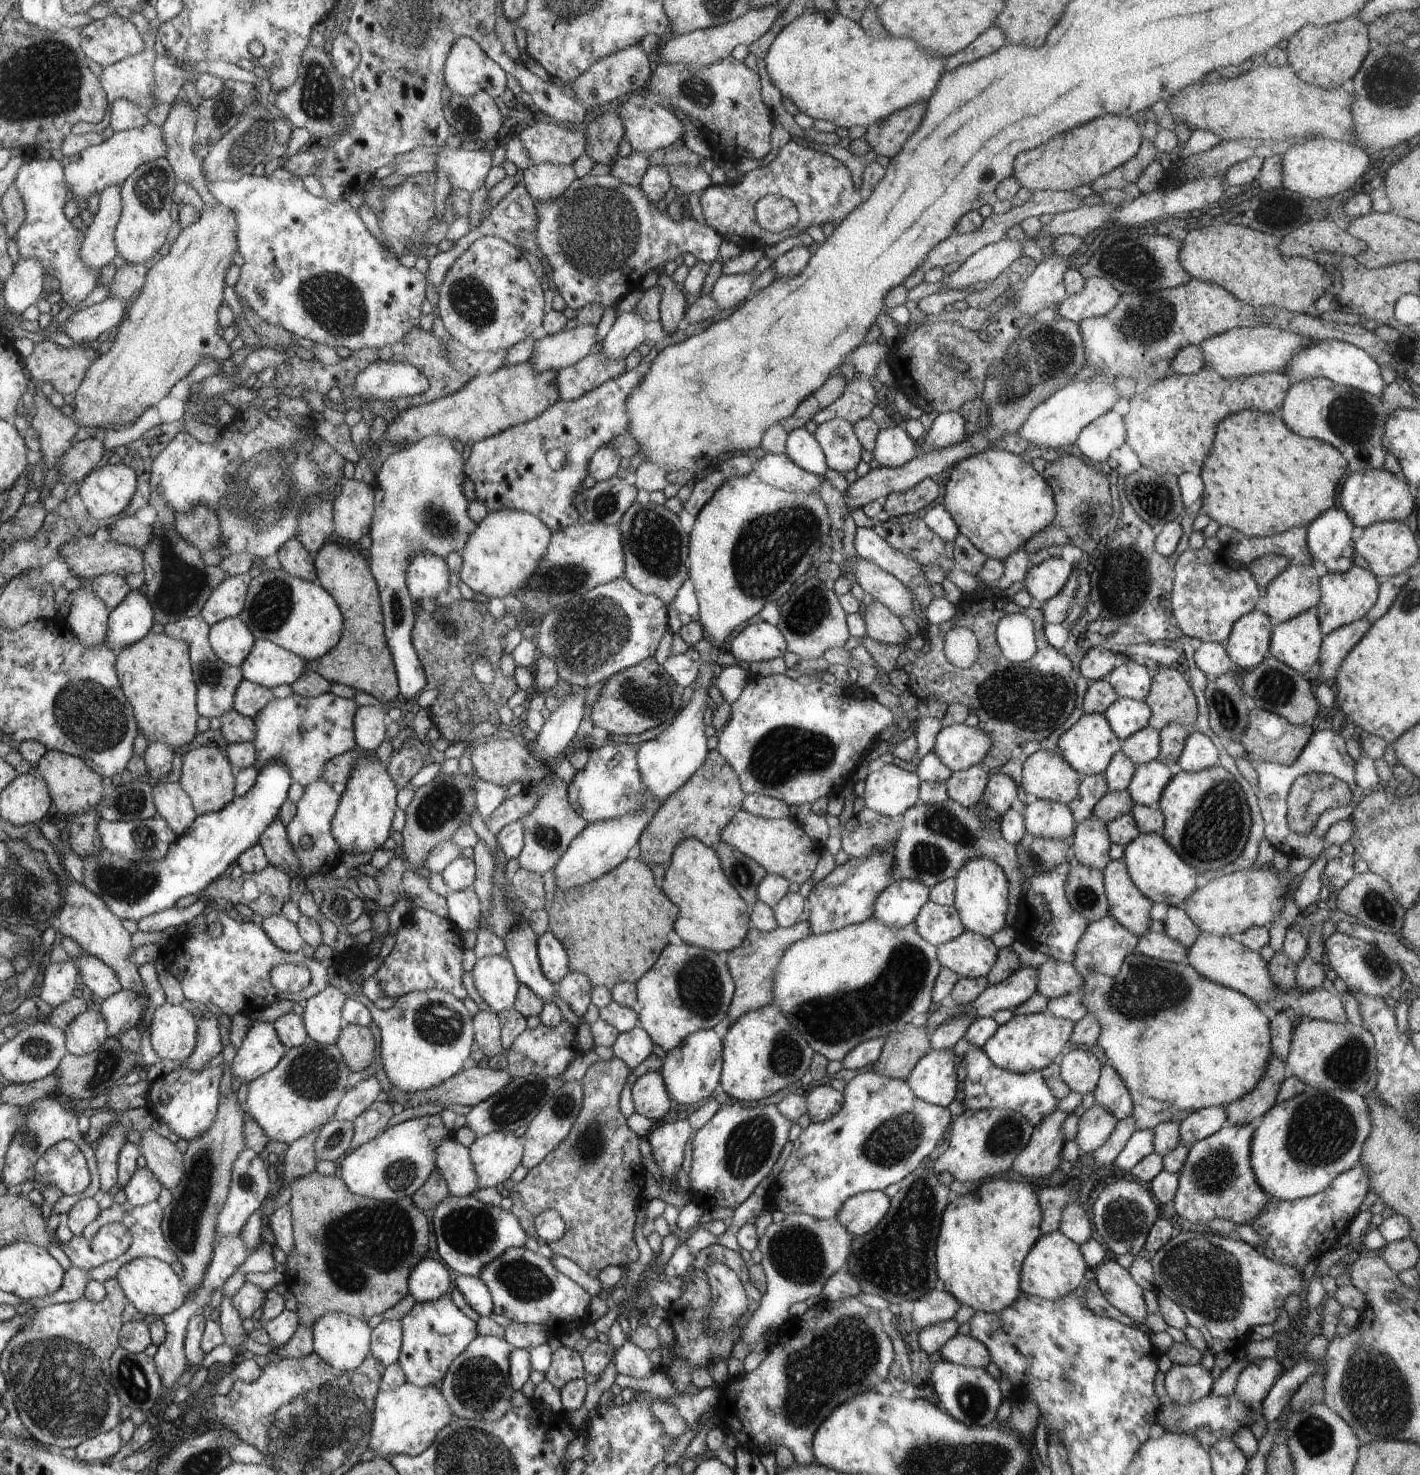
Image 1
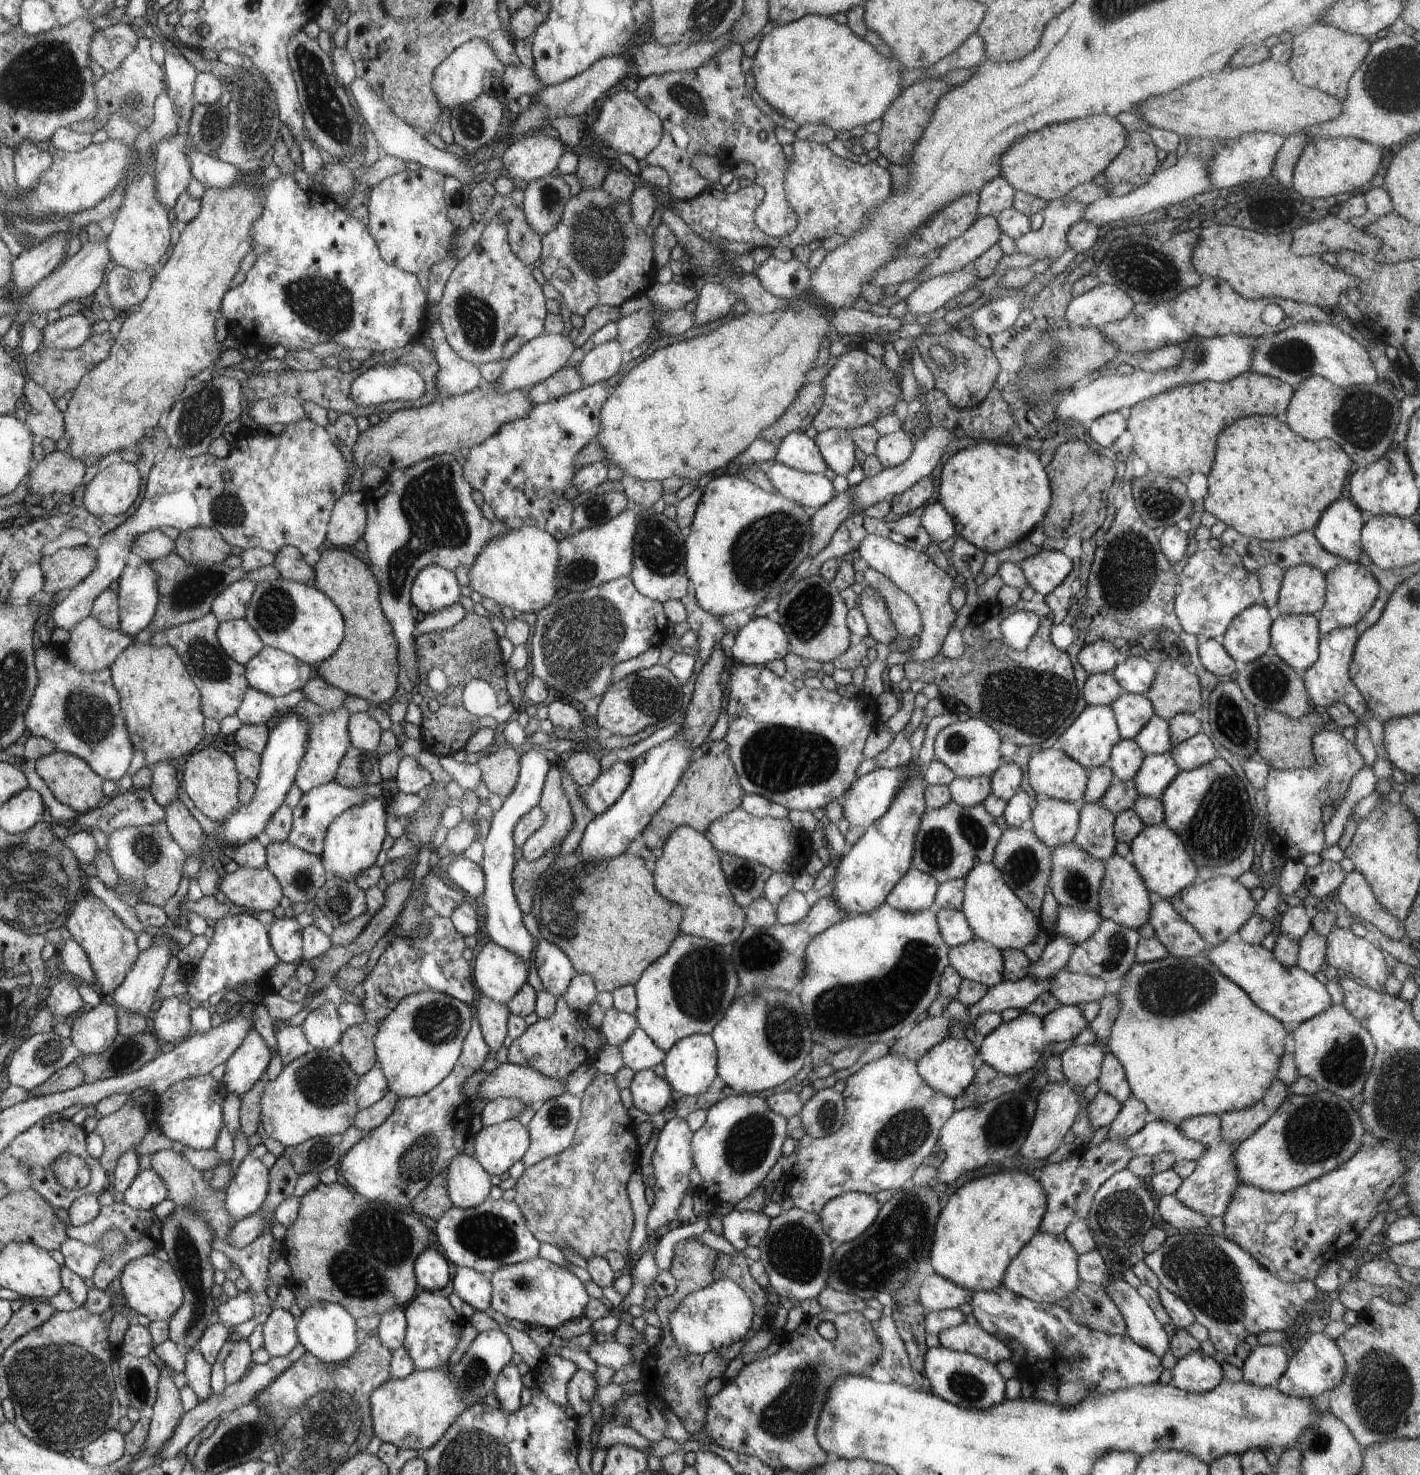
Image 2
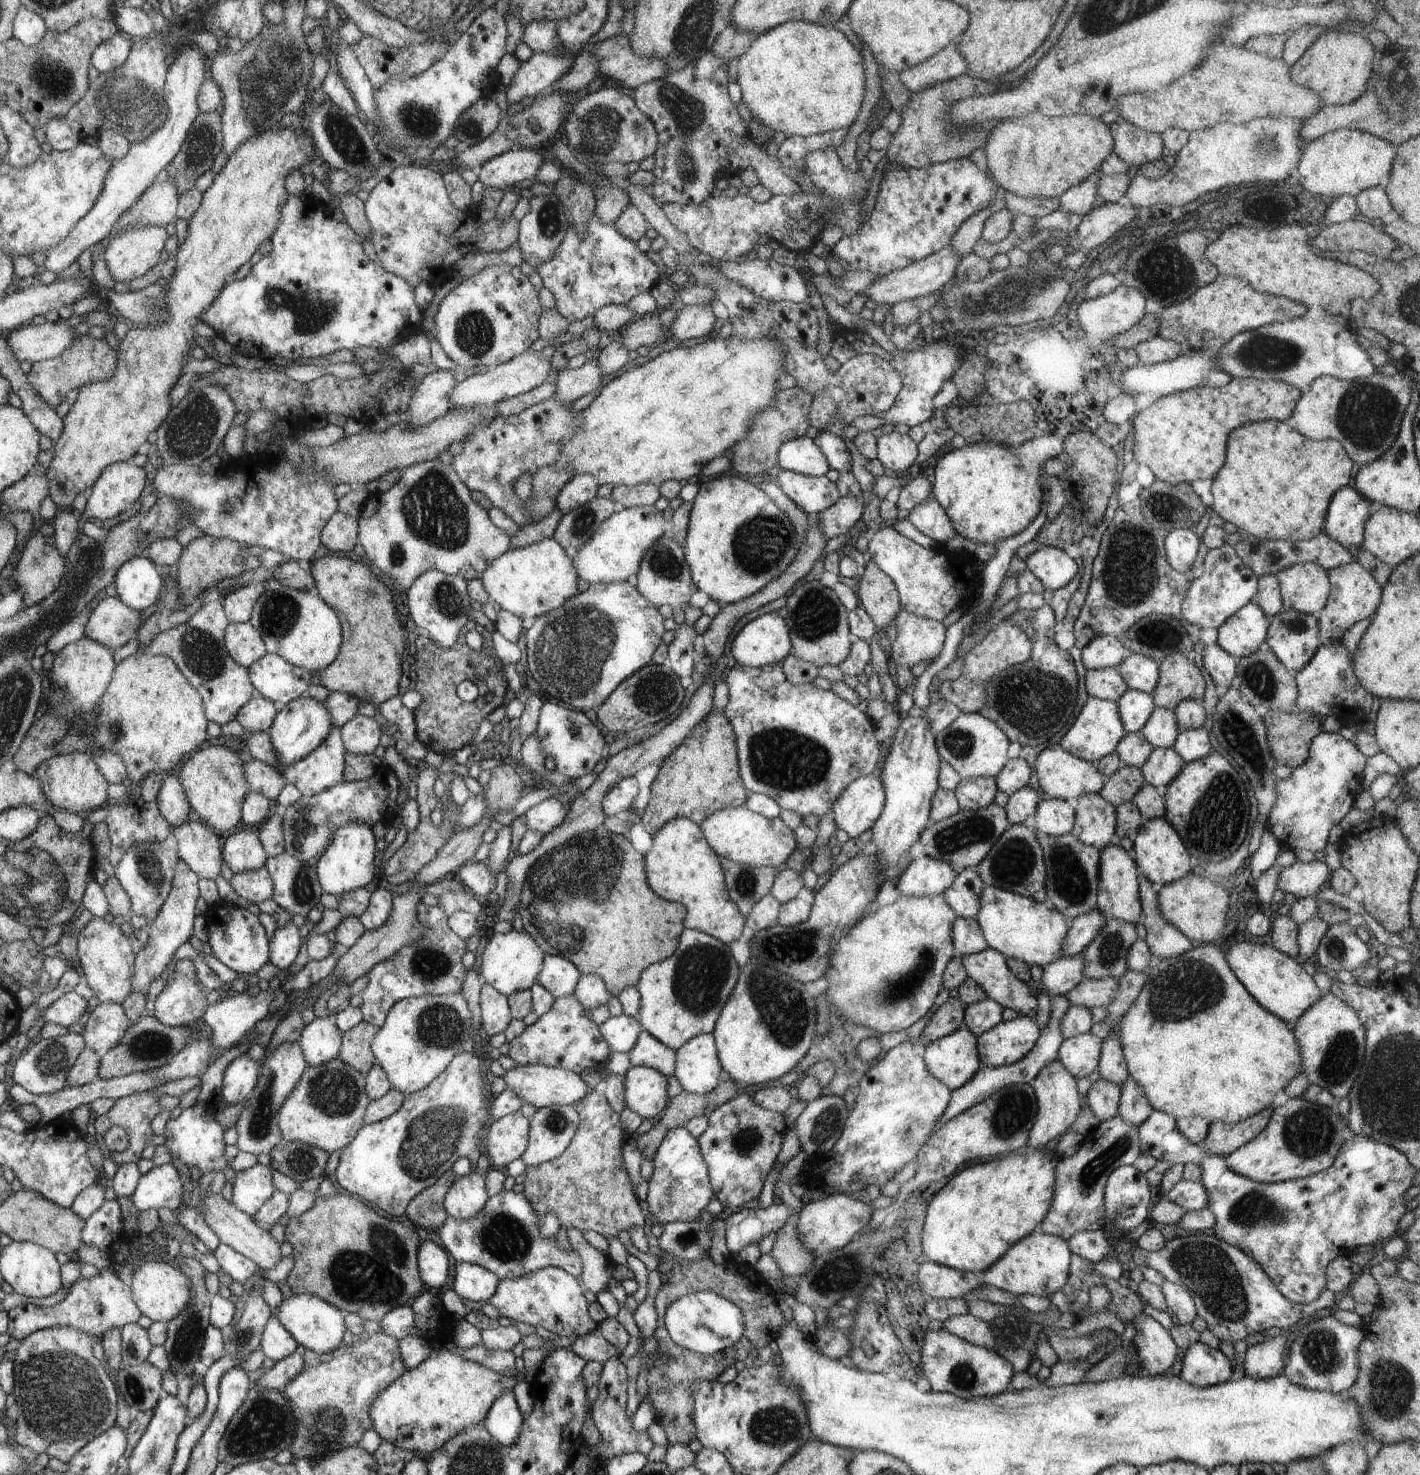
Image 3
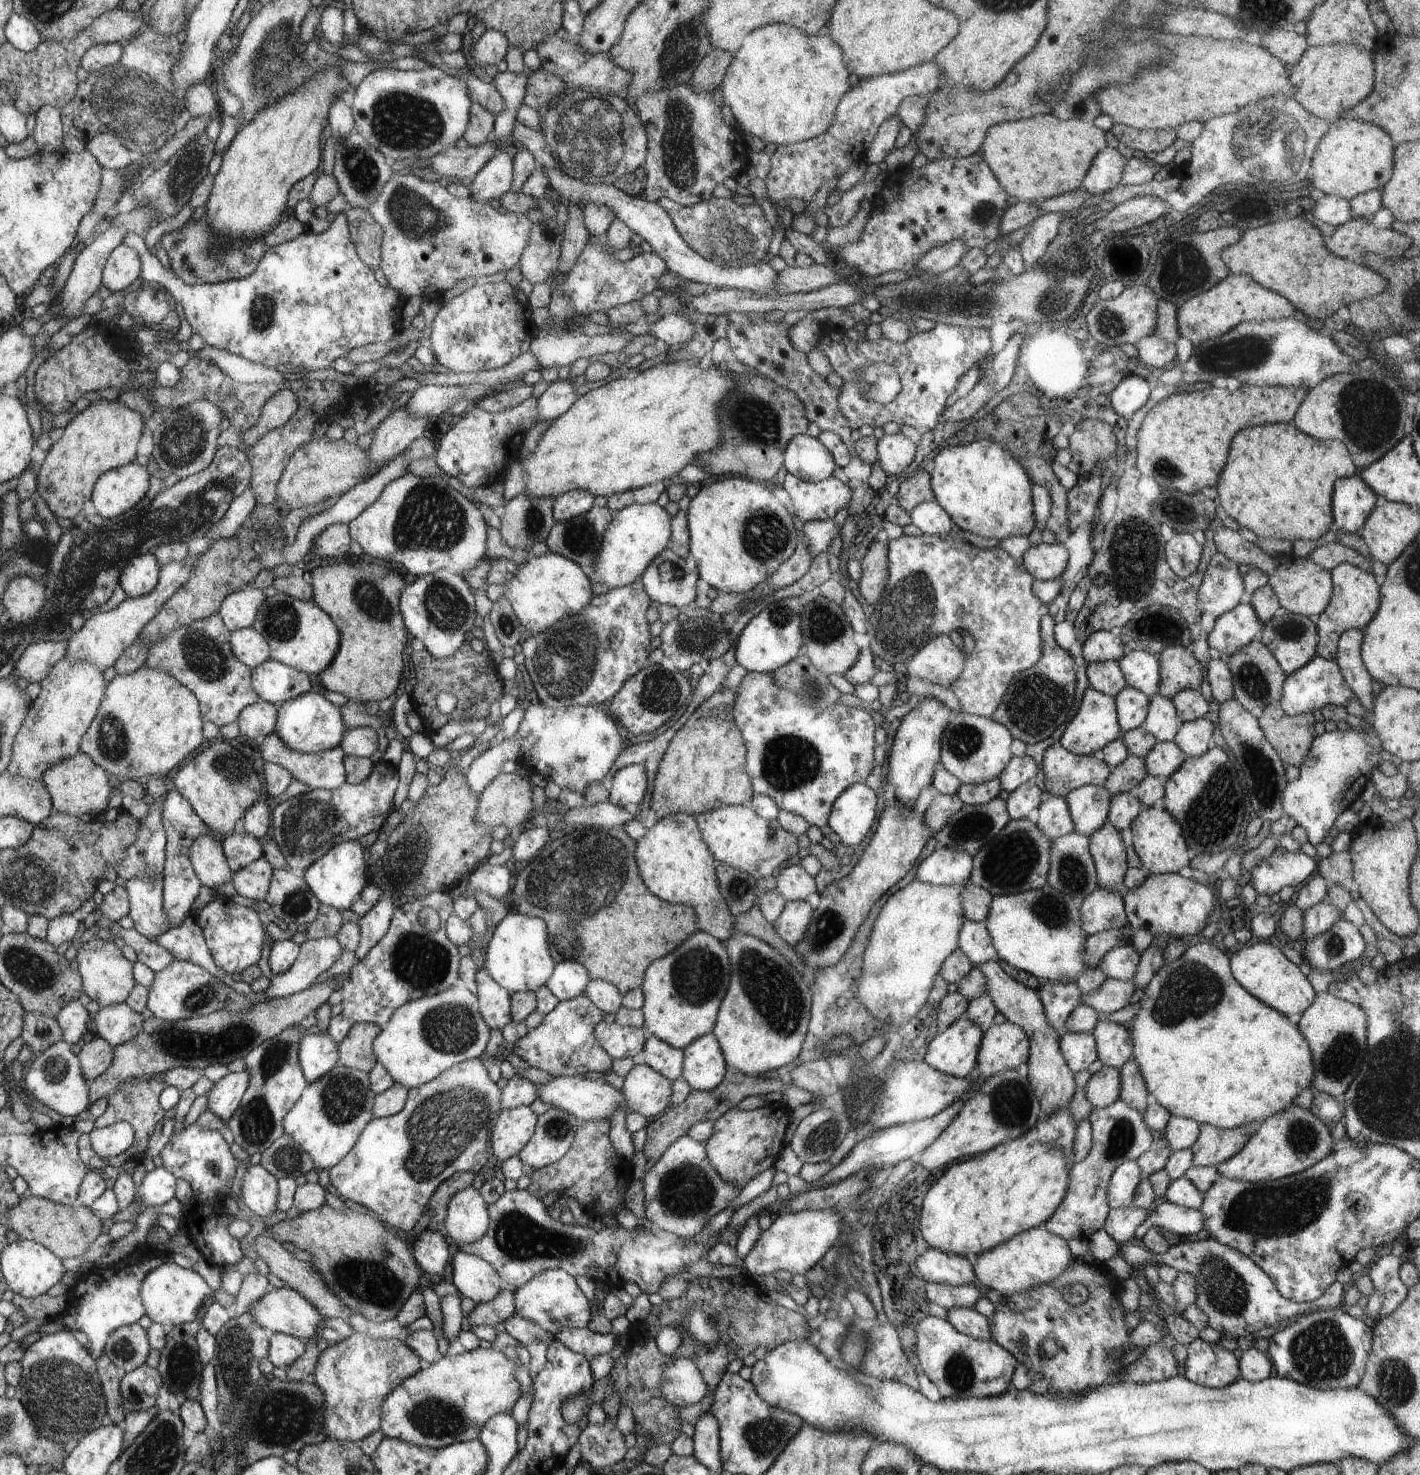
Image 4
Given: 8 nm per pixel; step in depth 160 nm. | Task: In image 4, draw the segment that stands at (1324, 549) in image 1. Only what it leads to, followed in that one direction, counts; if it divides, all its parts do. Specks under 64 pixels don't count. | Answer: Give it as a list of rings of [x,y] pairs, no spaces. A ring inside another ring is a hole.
[[[1361,476],[1338,479],[1331,498],[1334,530],[1359,534],[1376,506],[1376,495]]]

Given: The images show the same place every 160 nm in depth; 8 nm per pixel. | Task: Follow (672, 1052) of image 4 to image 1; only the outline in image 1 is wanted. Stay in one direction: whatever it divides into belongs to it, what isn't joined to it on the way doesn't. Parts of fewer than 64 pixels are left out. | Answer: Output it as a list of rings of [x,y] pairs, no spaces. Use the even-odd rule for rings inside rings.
[[[635,1026],[628,1032],[620,1033],[611,1049],[617,1059],[635,1069],[653,1053],[654,1043],[644,1027]]]

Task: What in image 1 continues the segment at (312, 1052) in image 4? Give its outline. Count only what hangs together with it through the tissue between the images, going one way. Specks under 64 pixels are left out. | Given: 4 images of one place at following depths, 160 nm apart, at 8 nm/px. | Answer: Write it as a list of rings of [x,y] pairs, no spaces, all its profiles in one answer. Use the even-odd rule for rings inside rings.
[[[328,986],[306,1001],[303,1023],[307,1035],[321,1045],[336,1045],[345,1023],[341,1010],[346,996],[336,987]]]

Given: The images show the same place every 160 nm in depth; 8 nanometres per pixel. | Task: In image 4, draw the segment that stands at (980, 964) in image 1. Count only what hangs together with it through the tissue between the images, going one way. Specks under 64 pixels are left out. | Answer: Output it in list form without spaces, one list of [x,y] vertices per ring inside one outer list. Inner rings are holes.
[[[988,961],[981,964],[984,976],[987,978],[987,993],[992,999],[997,1012],[1003,1014],[1006,1021],[1020,1026],[1029,1038],[1028,1074],[1034,1094],[1039,1098],[1041,1109],[1045,1116],[1051,1115],[1056,1107],[1068,1105],[1074,1094],[1076,1083],[1074,1072],[1068,1066],[1059,1047],[1059,1038],[1062,1034],[1056,1030],[1045,1015],[1045,1010],[1040,1000],[1038,990],[1032,990],[1021,982],[1008,976],[997,961]]]

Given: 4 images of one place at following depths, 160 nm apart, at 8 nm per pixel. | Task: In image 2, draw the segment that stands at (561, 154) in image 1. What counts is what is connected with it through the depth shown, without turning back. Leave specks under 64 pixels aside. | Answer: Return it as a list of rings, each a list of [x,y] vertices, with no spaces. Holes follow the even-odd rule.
[[[542,131],[528,133],[514,142],[501,157],[502,172],[509,178],[522,178],[527,183],[556,173],[560,157],[568,152],[567,146]]]

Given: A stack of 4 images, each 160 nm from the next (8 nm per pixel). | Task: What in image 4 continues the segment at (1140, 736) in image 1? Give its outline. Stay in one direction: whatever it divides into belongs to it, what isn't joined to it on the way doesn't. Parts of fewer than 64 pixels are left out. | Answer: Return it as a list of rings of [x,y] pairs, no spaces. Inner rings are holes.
[[[1156,693],[1149,699],[1143,727],[1148,733],[1153,734],[1157,741],[1172,741],[1179,726],[1183,723],[1174,703],[1160,693]]]

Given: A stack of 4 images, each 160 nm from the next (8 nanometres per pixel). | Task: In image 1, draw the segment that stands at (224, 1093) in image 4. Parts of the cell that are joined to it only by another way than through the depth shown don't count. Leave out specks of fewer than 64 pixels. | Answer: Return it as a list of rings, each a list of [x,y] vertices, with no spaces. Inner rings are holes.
[[[254,1021],[232,1060],[230,1074],[250,1084],[274,1069],[285,1049],[276,1034],[274,1024]]]

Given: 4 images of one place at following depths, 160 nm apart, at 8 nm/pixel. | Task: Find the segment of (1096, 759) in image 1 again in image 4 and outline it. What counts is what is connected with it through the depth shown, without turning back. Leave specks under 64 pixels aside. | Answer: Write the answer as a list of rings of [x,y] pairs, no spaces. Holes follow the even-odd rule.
[[[1089,686],[1084,691],[1072,720],[1066,724],[1065,730],[1059,733],[1061,735],[1059,743],[1074,754],[1094,755],[1096,751],[1102,750],[1106,743],[1112,742],[1122,733],[1117,719],[1115,697]]]

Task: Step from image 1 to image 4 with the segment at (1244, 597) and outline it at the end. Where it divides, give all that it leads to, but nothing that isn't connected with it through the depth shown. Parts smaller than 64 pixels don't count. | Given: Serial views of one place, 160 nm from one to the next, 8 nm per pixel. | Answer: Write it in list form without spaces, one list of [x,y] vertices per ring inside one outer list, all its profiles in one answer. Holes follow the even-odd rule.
[[[1222,553],[1212,556],[1199,588],[1199,608],[1216,619],[1244,601],[1239,566]]]

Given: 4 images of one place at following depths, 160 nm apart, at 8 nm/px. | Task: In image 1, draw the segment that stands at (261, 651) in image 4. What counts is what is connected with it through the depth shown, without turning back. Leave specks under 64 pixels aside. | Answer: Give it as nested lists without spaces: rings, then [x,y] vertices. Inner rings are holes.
[[[228,617],[210,630],[210,641],[216,654],[230,666],[240,666],[255,643],[255,636],[240,617]]]

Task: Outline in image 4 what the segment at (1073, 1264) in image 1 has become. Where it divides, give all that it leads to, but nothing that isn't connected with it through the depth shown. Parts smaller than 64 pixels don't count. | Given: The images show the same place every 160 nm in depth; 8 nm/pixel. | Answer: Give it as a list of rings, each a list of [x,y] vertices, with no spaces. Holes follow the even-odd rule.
[[[1042,1224],[974,1256],[972,1263],[979,1284],[988,1294],[999,1297],[1014,1294],[1019,1290],[1028,1290],[1030,1287],[1055,1279],[1068,1268],[1073,1258],[1067,1240],[1051,1233]]]

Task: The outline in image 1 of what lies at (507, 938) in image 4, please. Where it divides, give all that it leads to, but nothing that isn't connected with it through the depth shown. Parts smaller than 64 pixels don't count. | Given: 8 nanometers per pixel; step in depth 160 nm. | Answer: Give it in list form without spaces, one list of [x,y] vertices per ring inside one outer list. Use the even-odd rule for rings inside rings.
[[[488,955],[477,959],[472,970],[474,984],[484,1002],[497,1014],[513,1008],[520,983],[511,959]]]

